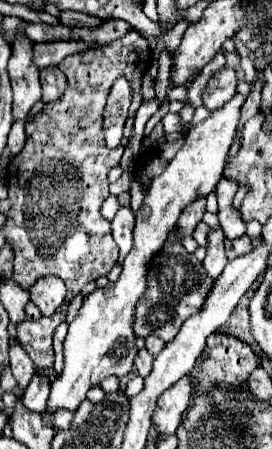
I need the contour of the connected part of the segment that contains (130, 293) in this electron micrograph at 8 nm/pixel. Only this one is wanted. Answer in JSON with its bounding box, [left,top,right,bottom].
[42,93,246,425]

